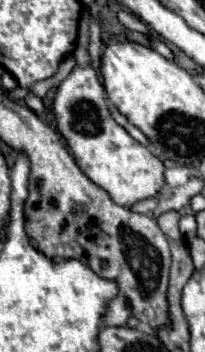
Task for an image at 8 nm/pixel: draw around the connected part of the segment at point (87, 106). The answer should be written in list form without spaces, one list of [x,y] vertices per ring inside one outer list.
[[[81,18],[79,24],[79,42],[73,56],[77,60],[77,66],[59,84],[53,100],[53,112],[57,116],[59,132],[65,136],[77,166],[87,174],[87,178],[91,178],[91,182],[101,186],[119,206],[129,208],[139,200],[155,198],[165,184],[165,166],[147,146],[133,140],[129,132],[113,120],[109,106],[105,104],[107,98],[103,86],[97,80],[97,72],[91,68],[91,58],[87,52],[85,18]]]

